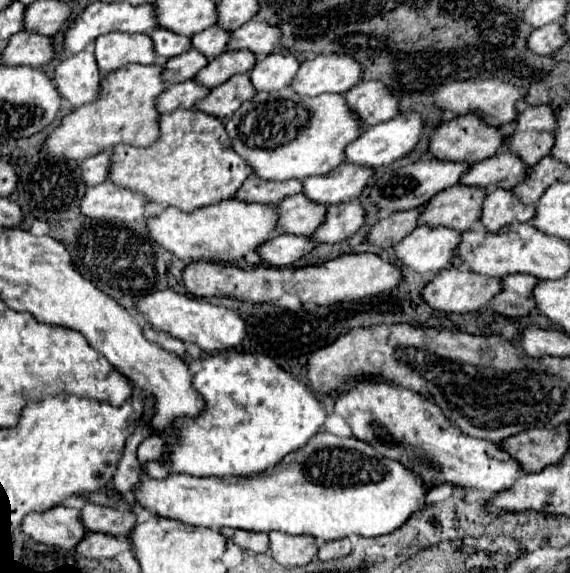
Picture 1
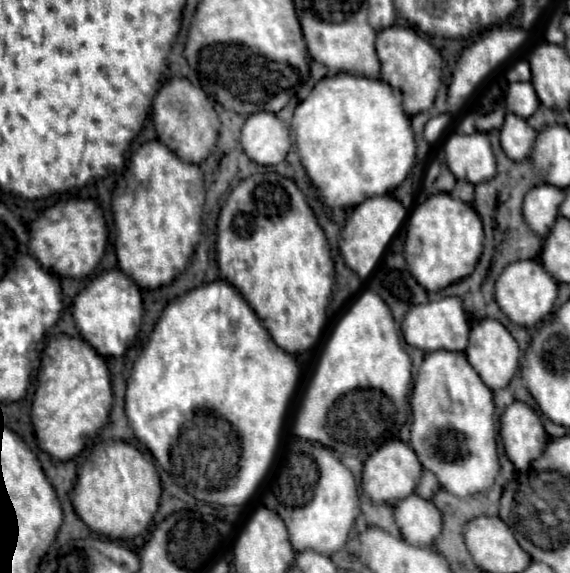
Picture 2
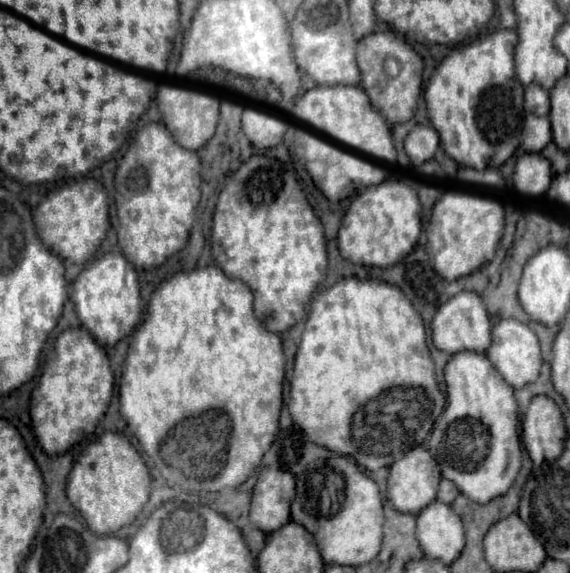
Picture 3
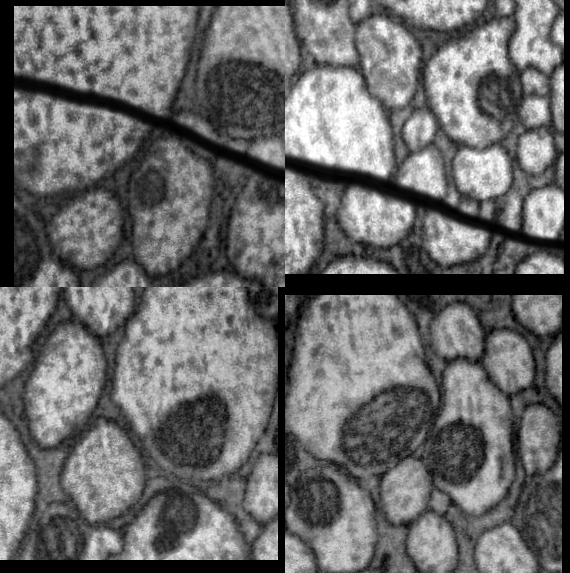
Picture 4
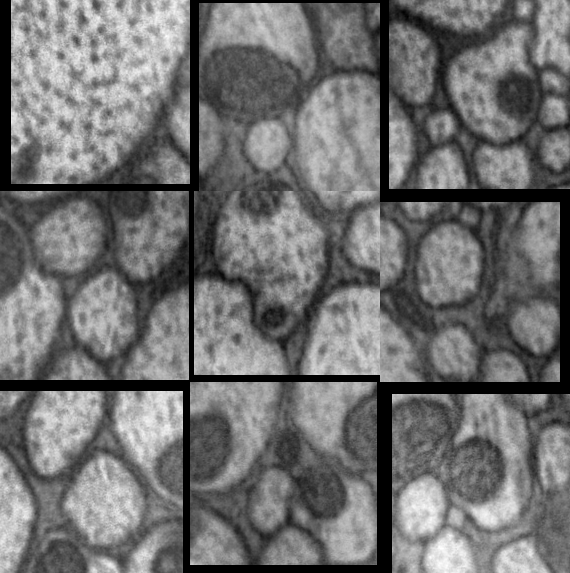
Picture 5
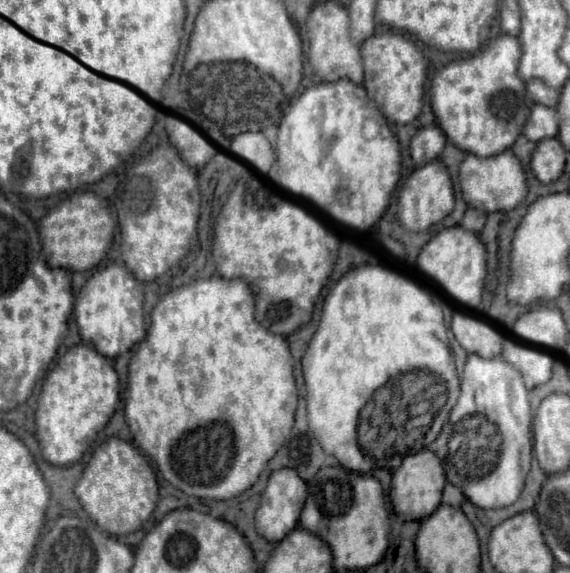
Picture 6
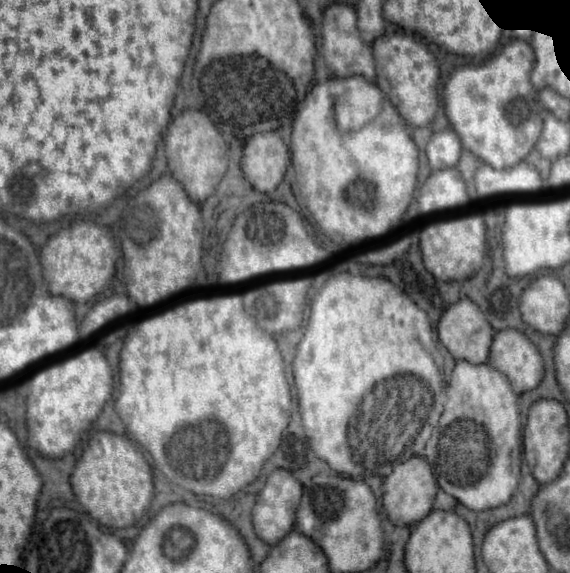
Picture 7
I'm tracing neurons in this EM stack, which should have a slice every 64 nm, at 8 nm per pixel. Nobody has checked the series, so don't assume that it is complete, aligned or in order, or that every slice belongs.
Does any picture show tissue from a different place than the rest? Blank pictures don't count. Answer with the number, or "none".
1

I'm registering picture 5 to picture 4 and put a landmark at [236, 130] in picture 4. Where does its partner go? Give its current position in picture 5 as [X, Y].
[236, 111]

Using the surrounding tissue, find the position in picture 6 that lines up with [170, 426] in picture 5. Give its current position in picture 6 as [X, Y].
[180, 411]

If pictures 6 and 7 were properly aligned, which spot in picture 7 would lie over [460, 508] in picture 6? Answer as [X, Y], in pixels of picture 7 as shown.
[451, 511]

